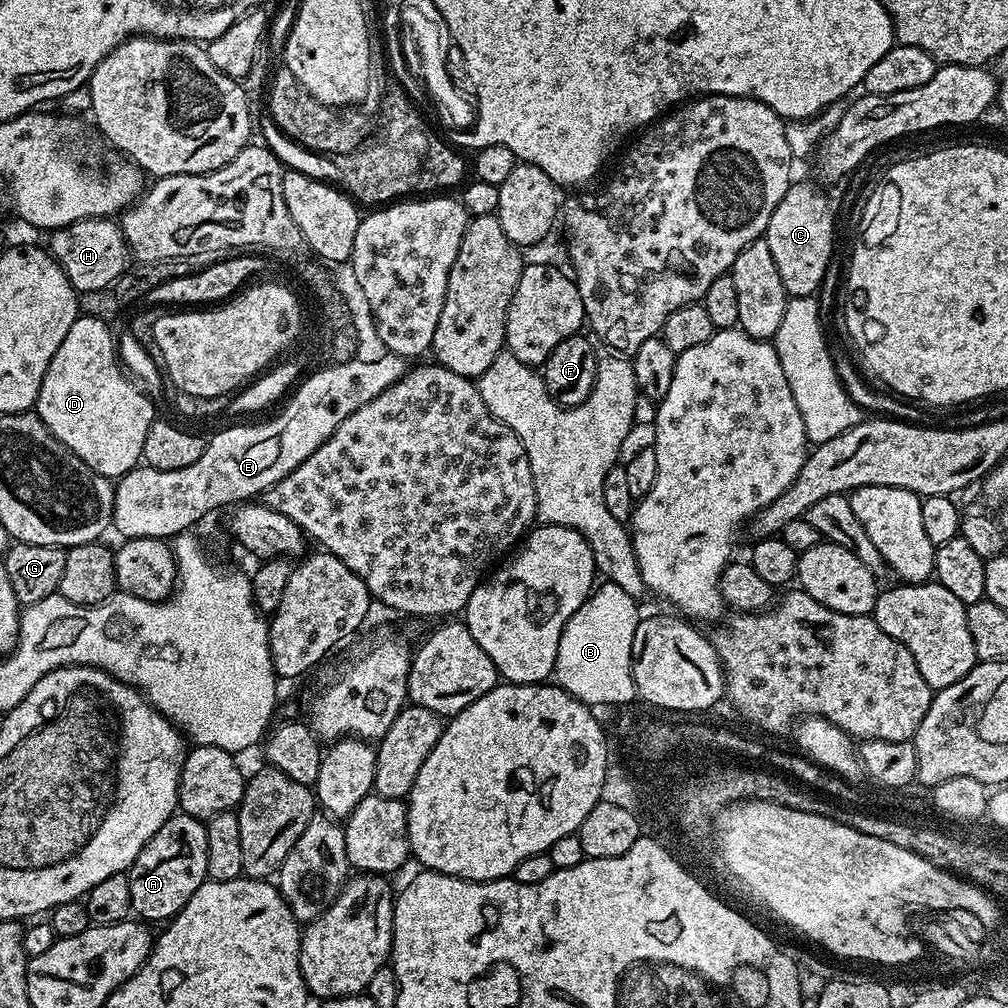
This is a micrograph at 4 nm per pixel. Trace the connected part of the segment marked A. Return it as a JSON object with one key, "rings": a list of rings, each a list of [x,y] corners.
{"rings":[[[173,814],[142,846],[138,858],[128,869],[132,911],[141,921],[171,921],[186,906],[198,886],[208,879],[206,870],[206,824],[192,816]]]}

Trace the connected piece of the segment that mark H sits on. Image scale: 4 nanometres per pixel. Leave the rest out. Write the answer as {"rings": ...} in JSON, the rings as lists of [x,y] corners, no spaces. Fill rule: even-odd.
{"rings":[[[115,219],[79,220],[65,228],[51,229],[47,236],[46,251],[62,266],[77,293],[108,288],[129,271],[128,243]]]}

